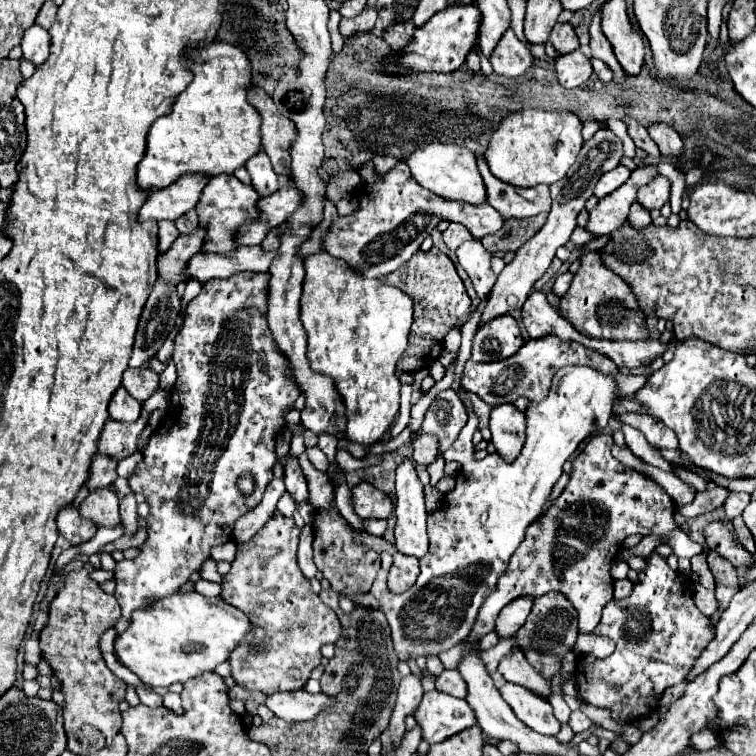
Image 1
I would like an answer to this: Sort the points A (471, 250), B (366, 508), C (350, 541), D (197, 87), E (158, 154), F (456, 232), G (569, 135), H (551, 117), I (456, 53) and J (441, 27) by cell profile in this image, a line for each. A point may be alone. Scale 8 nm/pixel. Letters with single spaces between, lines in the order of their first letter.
A
B
C
D E
F
G H
I J

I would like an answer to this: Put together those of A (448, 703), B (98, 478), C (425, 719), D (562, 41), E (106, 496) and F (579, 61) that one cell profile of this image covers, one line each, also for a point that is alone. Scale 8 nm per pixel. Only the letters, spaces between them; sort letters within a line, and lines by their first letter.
A C
B
D
E
F

